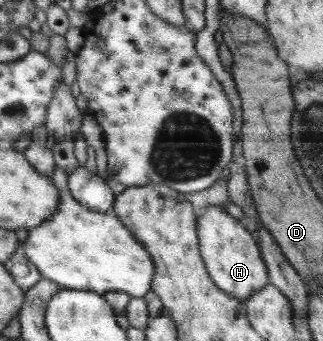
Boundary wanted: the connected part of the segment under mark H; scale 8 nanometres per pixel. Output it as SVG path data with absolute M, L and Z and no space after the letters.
M224 204L208 206L202 210L202 216L198 217L198 234L200 235L201 256L204 266L208 268L213 281L226 293L234 295L245 302L258 290L265 288L266 274L265 260L260 256L260 250L256 242L252 240L250 232L240 224L240 220L232 218Z

